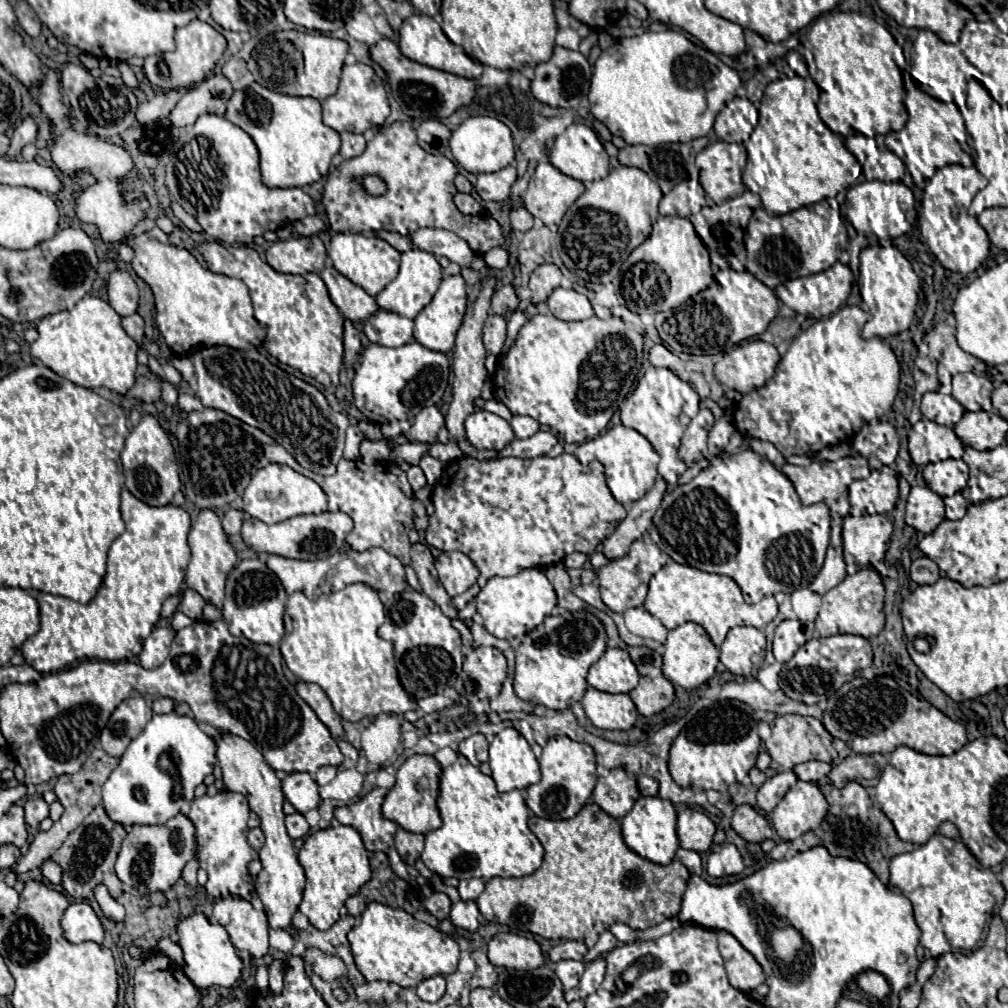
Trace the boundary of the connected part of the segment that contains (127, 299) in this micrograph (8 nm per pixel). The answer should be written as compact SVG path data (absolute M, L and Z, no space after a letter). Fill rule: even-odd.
M114 269L108 277L106 289L108 289L108 303L120 317L126 317L138 311L140 291L130 271Z

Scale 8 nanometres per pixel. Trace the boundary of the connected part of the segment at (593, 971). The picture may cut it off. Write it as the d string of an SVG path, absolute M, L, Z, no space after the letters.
M596 959L590 965L586 965L586 971L584 971L580 983L572 991L566 993L566 999L568 1001L572 1001L572 999L586 999L588 995L592 995L600 987L600 983L604 979L604 971L606 971L604 959Z

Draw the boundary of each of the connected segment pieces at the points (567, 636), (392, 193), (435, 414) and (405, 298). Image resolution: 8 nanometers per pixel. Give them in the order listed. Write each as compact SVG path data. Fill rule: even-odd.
M590 611L550 615L544 623L528 633L516 649L514 691L520 699L540 703L548 709L568 709L580 701L588 683L586 675L606 651L606 633L600 619Z
M398 121L398 123L392 123L388 127L380 127L376 137L372 141L368 141L366 151L360 157L352 157L352 159L342 161L340 165L332 167L328 177L326 177L326 183L324 183L324 189L322 189L322 205L326 209L330 229L332 231L360 231L360 229L366 227L366 229L372 229L372 231L380 231L380 229L396 231L400 235L410 235L410 233L414 233L422 227L446 229L446 231L452 231L458 237L466 239L478 255L484 255L486 251L504 245L506 235L504 235L500 223L494 217L468 217L468 215L462 215L456 209L456 205L452 201L454 195L458 193L456 187L454 187L456 173L458 173L456 165L450 159L446 159L444 155L436 157L432 153L426 153L418 145L416 131L408 121ZM364 175L380 177L386 183L386 193L378 195L378 197L368 195L366 189L360 183L360 179Z
M434 405L424 407L416 415L416 419L414 419L412 427L410 427L410 437L414 441L420 441L420 443L434 443L442 425L444 425L442 411L438 407L434 407Z
M414 249L414 251L402 253L398 277L392 283L388 283L384 287L384 291L380 291L376 295L376 301L378 301L380 309L384 309L384 311L392 311L392 313L404 315L408 319L414 319L430 303L436 289L440 287L440 281L442 281L442 267L438 265L436 257L432 253Z

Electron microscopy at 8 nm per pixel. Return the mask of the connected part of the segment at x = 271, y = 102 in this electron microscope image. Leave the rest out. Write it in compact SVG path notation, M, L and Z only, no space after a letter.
M252 83L232 93L226 103L226 119L258 143L262 181L268 187L304 187L320 181L340 149L340 135L322 123L320 101L314 97L290 97Z

